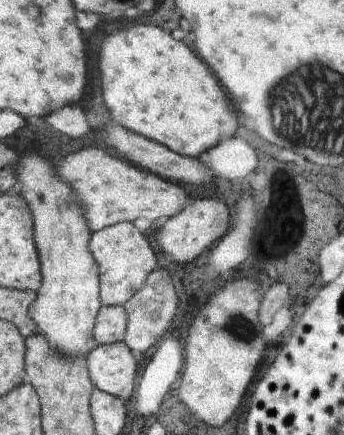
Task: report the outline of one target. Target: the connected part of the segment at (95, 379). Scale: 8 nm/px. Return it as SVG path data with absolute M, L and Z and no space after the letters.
M124 341L97 345L86 356L90 380L102 392L126 400L134 392L137 359Z

